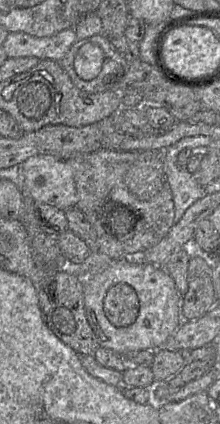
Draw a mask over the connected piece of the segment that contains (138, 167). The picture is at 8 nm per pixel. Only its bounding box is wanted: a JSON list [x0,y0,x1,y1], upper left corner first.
[125,150,164,201]

